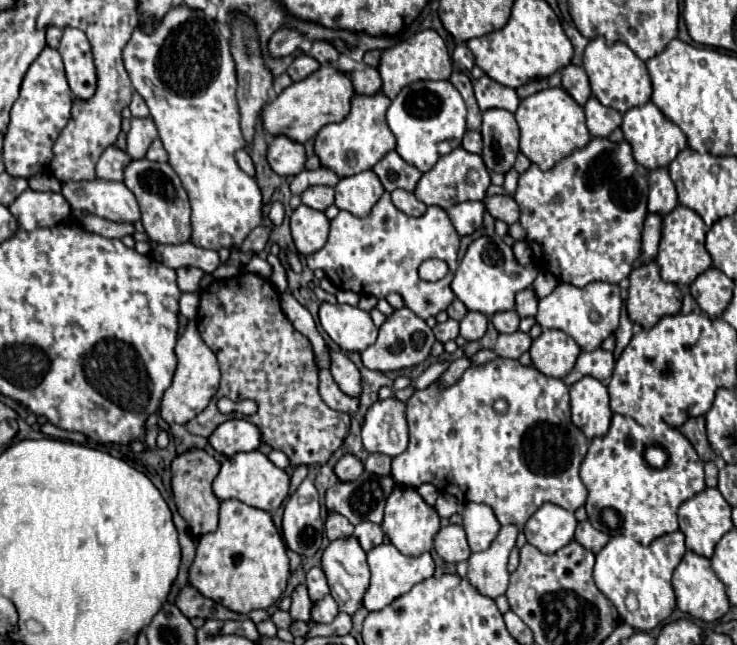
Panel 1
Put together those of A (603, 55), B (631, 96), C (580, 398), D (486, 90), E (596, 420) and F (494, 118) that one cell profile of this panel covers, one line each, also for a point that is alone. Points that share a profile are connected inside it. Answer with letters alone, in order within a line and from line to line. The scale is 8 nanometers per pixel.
A B
C E
D
F

